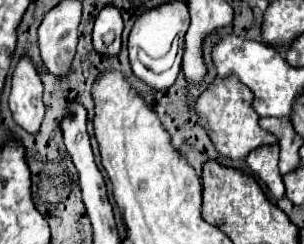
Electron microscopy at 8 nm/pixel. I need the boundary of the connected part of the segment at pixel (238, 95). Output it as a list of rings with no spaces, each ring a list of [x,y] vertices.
[[[235,76],[215,78],[207,86],[207,90],[203,90],[201,96],[197,98],[195,112],[221,156],[239,160],[239,158],[247,158],[247,154],[257,146],[277,144],[277,138],[271,132],[259,128],[259,116],[253,110],[251,102],[253,102],[253,94]]]

